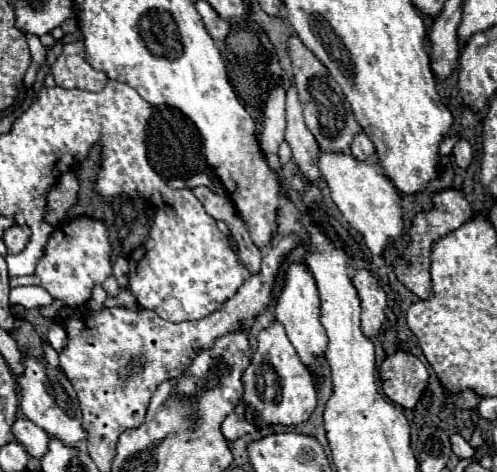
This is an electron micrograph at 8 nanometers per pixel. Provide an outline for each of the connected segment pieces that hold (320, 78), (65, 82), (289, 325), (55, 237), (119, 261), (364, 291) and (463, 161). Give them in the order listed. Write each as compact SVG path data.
M291 35L287 41L291 63L293 63L293 75L299 91L299 99L303 105L303 115L309 131L315 135L317 143L325 151L347 151L351 147L353 137L361 131L361 125L357 125L357 119L353 117L353 109L347 103L345 95L341 93L341 87L333 77L329 77L329 71L321 61L317 61L315 53L305 47L305 43L297 37Z
M83 41L67 43L63 45L61 55L51 67L51 73L55 77L55 83L65 89L85 89L85 91L101 91L107 83L107 75L101 71L95 71L85 59L85 47Z
M291 263L287 273L285 273L285 283L283 289L277 297L277 305L275 305L275 317L277 321L283 323L289 341L293 343L293 347L297 349L301 361L319 375L317 387L321 387L321 373L323 373L323 353L327 347L327 335L325 329L321 327L319 321L319 293L317 293L317 285L313 281L313 275L309 273L309 267L305 263Z
M79 217L59 227L51 235L35 275L41 279L41 287L47 289L53 299L61 299L71 307L79 307L91 299L91 289L101 285L103 279L111 275L109 253L111 245L107 239L107 227L101 221Z
M121 256L117 257L117 259L115 259L115 263L113 263L113 275L117 277L119 287L127 287L127 273L129 273L127 259Z
M359 269L355 273L353 285L357 287L359 297L361 297L361 331L367 337L373 337L379 333L385 321L387 295L383 287L377 283L377 279L367 269Z
M457 141L457 145L453 147L453 157L455 157L455 163L461 167L461 169L467 169L469 163L471 163L471 145L467 141Z

